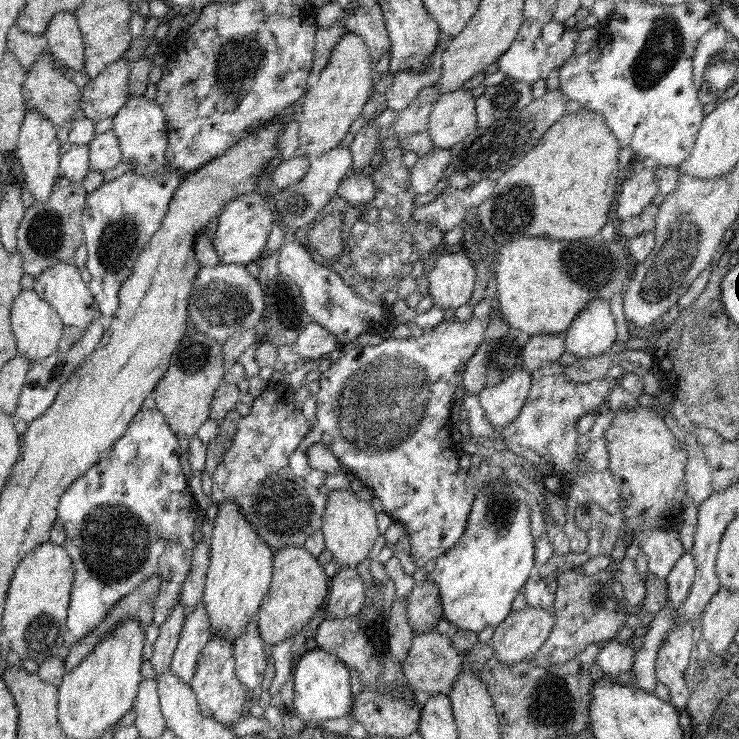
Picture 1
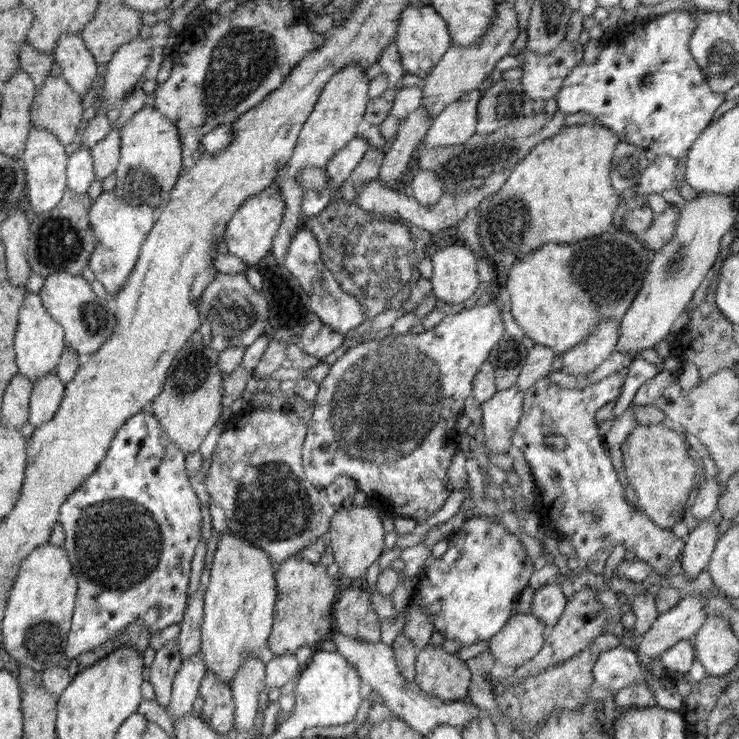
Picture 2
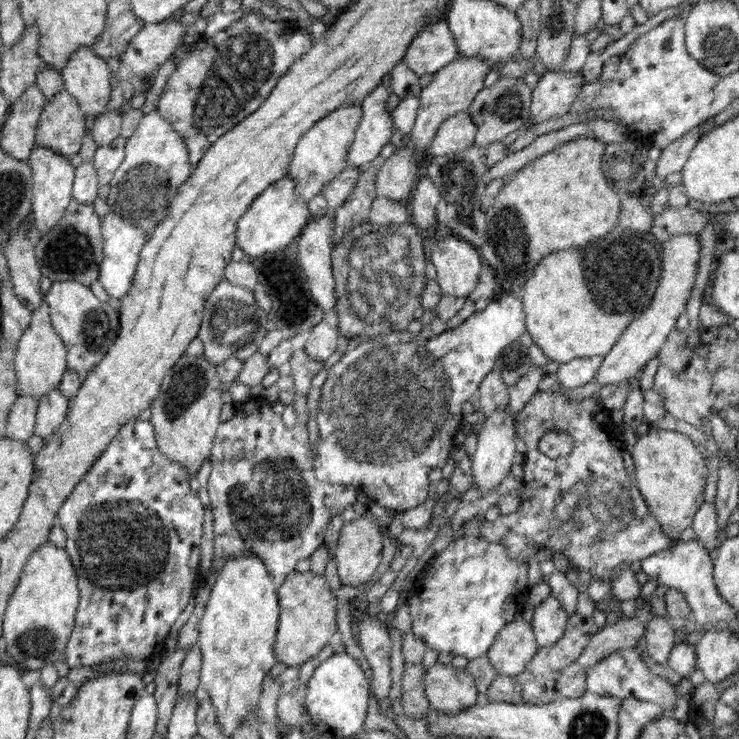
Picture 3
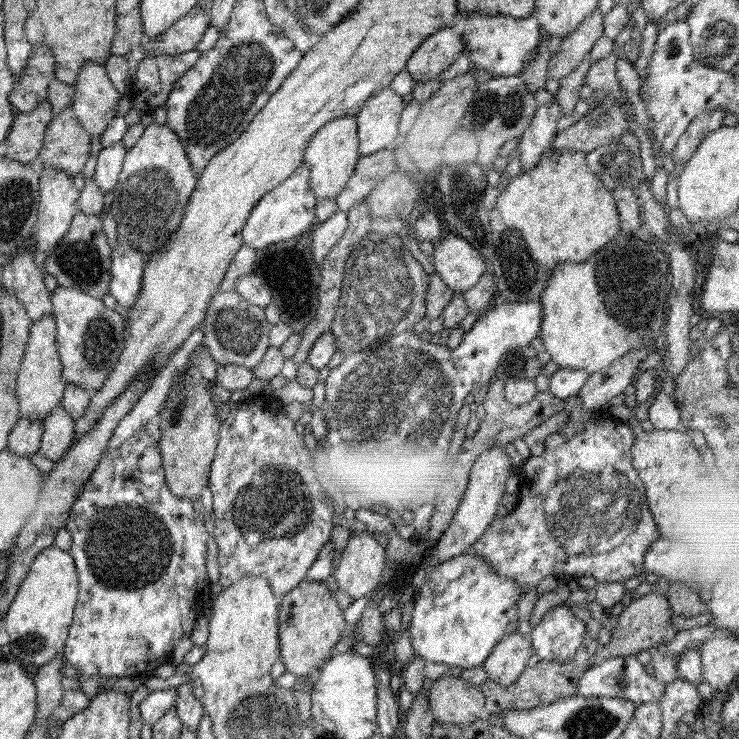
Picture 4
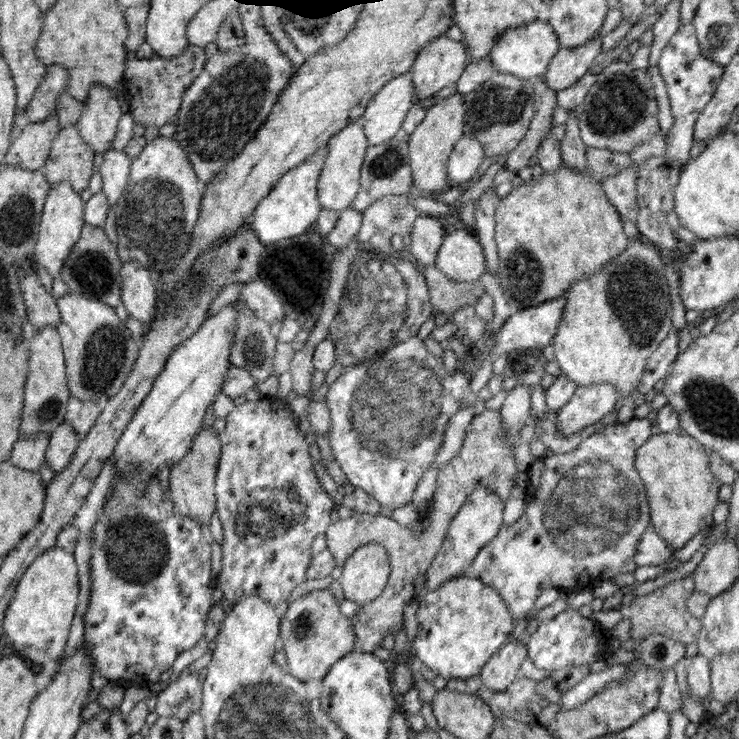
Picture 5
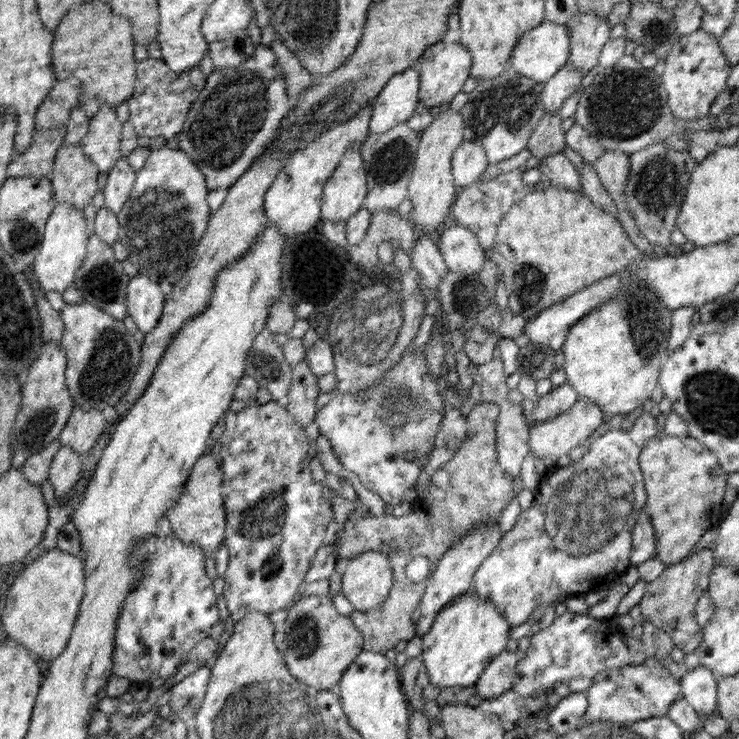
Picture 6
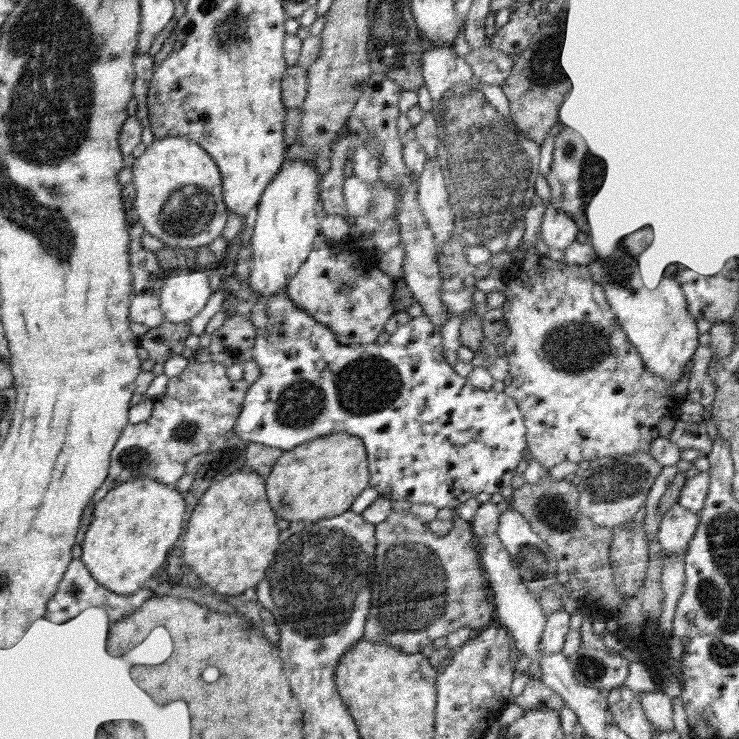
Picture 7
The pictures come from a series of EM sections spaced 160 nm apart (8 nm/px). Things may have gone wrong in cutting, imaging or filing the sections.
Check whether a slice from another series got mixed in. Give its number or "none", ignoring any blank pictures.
7

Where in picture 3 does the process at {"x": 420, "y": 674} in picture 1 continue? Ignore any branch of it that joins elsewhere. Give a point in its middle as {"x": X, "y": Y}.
{"x": 448, "y": 688}

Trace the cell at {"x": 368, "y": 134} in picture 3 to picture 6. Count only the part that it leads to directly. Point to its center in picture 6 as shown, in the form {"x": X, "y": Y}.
{"x": 400, "y": 96}

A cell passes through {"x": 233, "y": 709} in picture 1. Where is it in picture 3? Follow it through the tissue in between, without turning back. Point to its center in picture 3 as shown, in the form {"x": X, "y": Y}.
{"x": 207, "y": 722}

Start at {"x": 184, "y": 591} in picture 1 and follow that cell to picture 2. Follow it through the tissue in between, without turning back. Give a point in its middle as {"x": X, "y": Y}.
{"x": 189, "y": 641}

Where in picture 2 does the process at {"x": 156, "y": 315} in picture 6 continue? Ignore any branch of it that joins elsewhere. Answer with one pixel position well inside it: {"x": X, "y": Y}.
{"x": 120, "y": 229}

